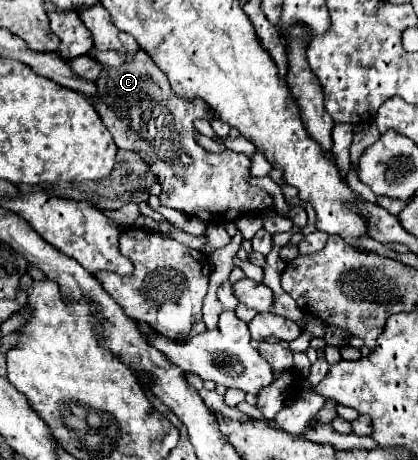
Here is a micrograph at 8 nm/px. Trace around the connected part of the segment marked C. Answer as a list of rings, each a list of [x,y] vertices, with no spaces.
[[[138,50],[136,54],[112,54],[112,52],[92,52],[92,54],[104,66],[104,74],[100,74],[100,78],[96,80],[100,98],[90,98],[90,102],[94,104],[104,126],[112,134],[114,144],[122,150],[136,152],[142,158],[142,162],[148,164],[150,172],[156,176],[156,180],[162,186],[160,192],[162,206],[180,210],[188,216],[196,216],[206,224],[228,224],[242,214],[250,212],[262,214],[264,210],[272,208],[272,196],[266,190],[248,184],[250,158],[246,154],[234,150],[226,150],[226,154],[210,154],[196,144],[194,140],[196,130],[192,122],[197,119],[212,121],[217,115],[206,102],[180,100],[170,88],[166,74],[152,62],[152,58],[144,50]]]

